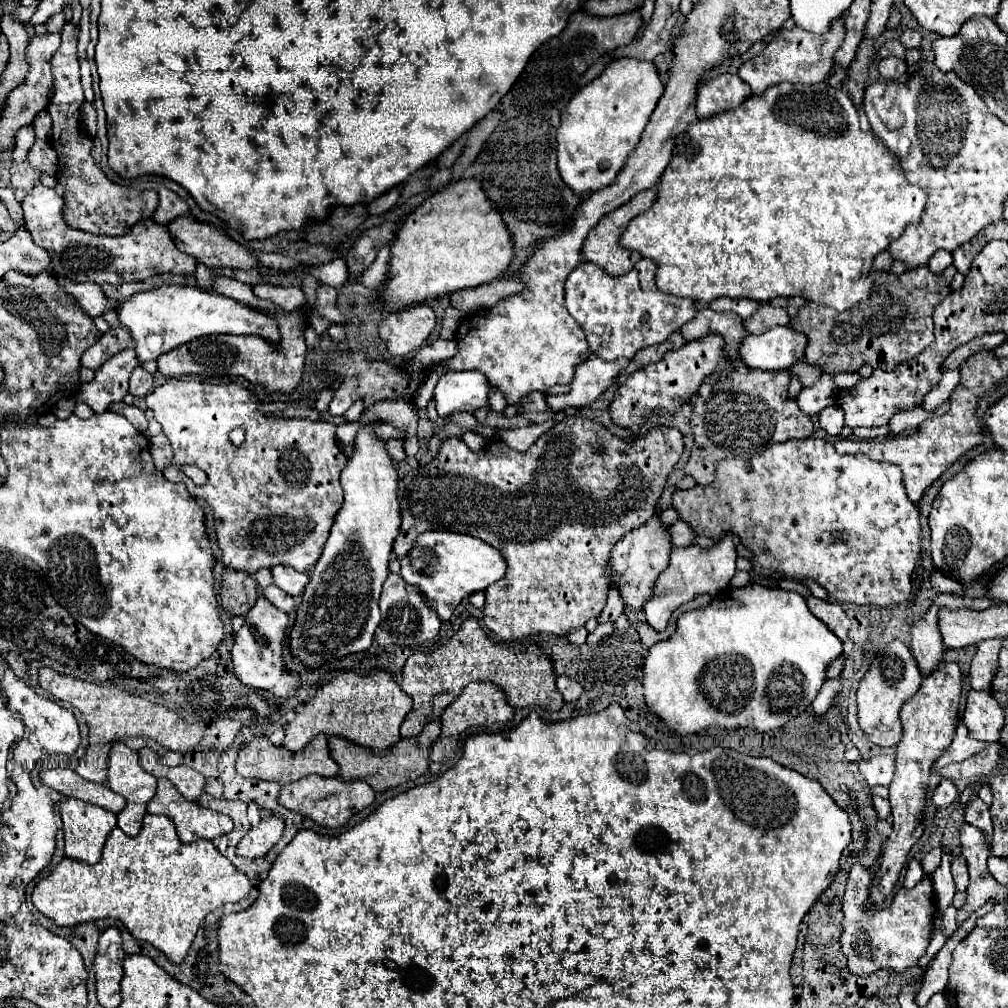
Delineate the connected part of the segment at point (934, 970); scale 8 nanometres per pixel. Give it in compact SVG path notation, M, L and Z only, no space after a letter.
M986 903L984 907L980 907L978 911L974 911L956 931L954 935L946 941L946 945L938 951L938 955L934 957L934 961L930 963L930 967L926 969L926 975L924 975L924 983L916 995L916 1003L920 1007L926 1007L928 999L934 995L934 993L940 993L946 989L948 985L948 967L952 963L952 951L958 947L960 939L964 939L964 935L968 935L968 931L972 931L976 927L976 919L986 915L988 911L994 909L996 903Z

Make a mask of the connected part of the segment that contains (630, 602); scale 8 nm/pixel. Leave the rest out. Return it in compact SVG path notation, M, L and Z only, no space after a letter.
M658 513L648 523L644 523L644 527L636 527L636 531L624 535L624 539L616 543L616 547L612 549L610 569L612 569L612 581L614 583L618 581L618 589L620 589L620 595L624 597L626 609L636 611L638 607L644 605L644 601L652 593L652 585L656 577L668 565L670 551L672 551L672 541L668 535L668 525L662 523Z

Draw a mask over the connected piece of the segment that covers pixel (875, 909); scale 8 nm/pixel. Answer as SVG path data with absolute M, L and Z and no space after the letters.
M856 863L850 869L846 895L842 901L842 953L848 961L848 969L854 975L868 977L878 969L892 969L904 973L910 967L916 967L924 957L932 933L934 933L934 915L938 911L934 881L926 875L914 889L900 887L888 905L868 905L870 883L874 873L864 865Z

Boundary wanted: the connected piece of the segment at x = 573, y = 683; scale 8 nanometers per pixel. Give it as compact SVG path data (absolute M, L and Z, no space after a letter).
M560 675L556 679L556 685L558 685L558 691L562 693L564 701L578 701L578 697L582 693L582 685L576 679L570 679L566 675Z

